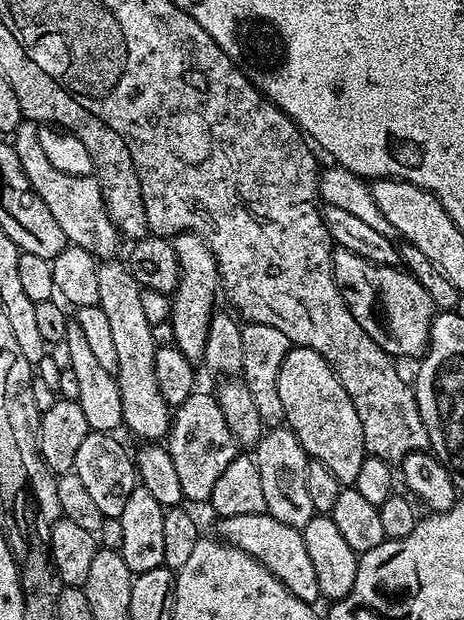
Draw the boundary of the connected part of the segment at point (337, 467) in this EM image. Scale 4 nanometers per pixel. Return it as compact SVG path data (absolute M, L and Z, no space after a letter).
M293 345L286 360L282 360L282 368L278 372L278 396L282 400L282 412L287 429L292 430L294 436L298 436L298 444L302 444L309 459L326 464L326 468L330 468L330 472L338 476L340 483L356 483L358 472L366 457L362 420L358 420L358 412L354 412L354 404L350 396L346 396L346 388L342 388L328 361L308 346Z

